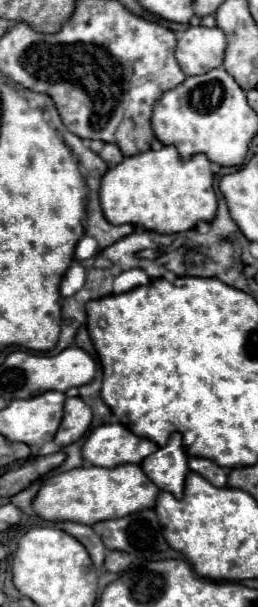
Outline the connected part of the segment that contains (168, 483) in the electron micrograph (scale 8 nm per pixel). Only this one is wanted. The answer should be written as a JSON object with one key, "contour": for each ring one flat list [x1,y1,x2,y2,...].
{"contour":[[173,434,167,446,147,456,141,468,157,484,159,490,171,492,175,498,183,498,183,484,185,476,189,474,189,468,181,434]]}

